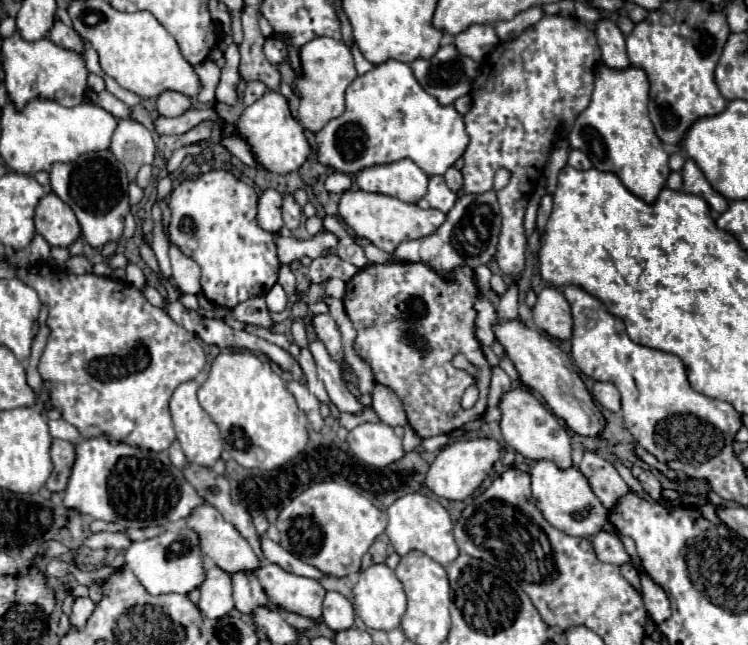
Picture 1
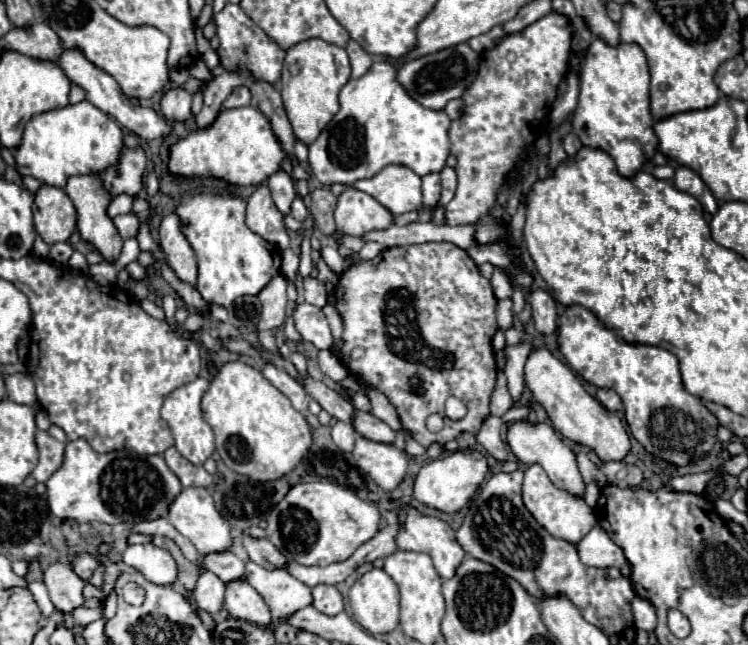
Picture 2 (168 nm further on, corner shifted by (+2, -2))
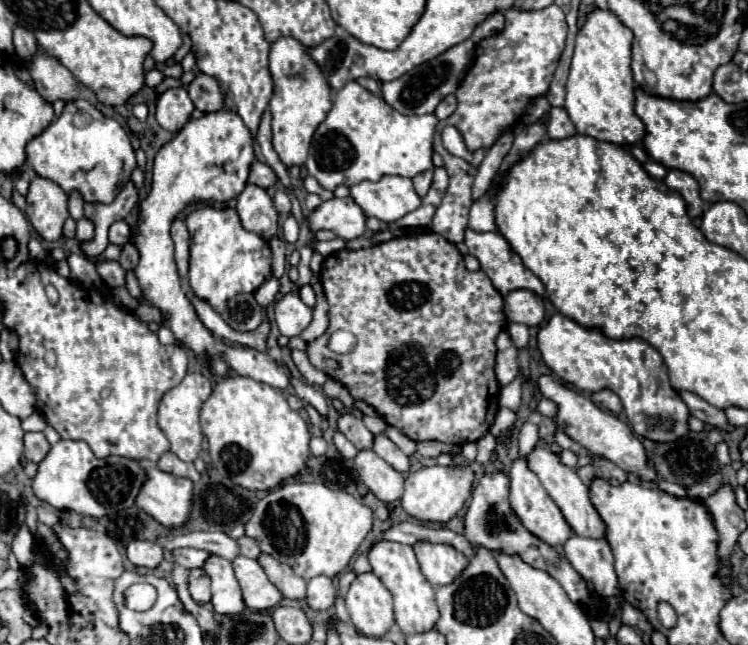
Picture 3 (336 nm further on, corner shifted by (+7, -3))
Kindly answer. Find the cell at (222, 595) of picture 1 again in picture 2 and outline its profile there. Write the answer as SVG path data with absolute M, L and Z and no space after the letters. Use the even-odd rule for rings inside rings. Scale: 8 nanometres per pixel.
M204 571L198 577L198 583L194 587L194 601L200 611L206 611L210 615L216 615L222 609L226 585L210 571Z

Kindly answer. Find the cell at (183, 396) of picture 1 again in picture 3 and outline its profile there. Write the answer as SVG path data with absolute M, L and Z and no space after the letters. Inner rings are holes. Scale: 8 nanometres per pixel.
M191 372L181 380L179 386L171 388L159 404L157 424L163 430L163 434L167 436L167 440L171 442L171 452L177 454L181 460L193 462L201 452L203 434L201 434L201 426L199 426L199 410L201 410L201 404L209 396L211 396L211 380L207 376L203 376L201 372Z

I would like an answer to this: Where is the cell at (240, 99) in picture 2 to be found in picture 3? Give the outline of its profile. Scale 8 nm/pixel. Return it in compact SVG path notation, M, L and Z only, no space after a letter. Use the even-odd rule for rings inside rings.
M195 72L193 82L187 86L189 96L197 110L201 112L215 112L223 108L223 94L219 90L219 84L215 78L209 78L207 74ZM209 106L209 110L207 110Z

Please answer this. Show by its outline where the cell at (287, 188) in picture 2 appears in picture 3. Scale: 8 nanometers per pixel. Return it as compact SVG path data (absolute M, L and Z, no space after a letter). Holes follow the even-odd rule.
M255 160L251 164L251 172L249 172L249 182L257 184L261 188L269 188L269 186L277 186L277 178L275 172L261 160Z

